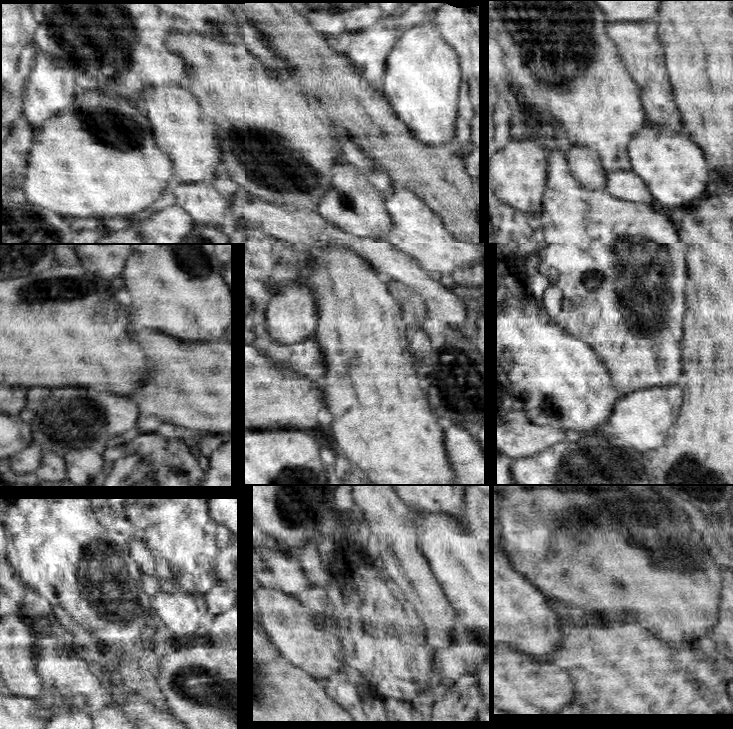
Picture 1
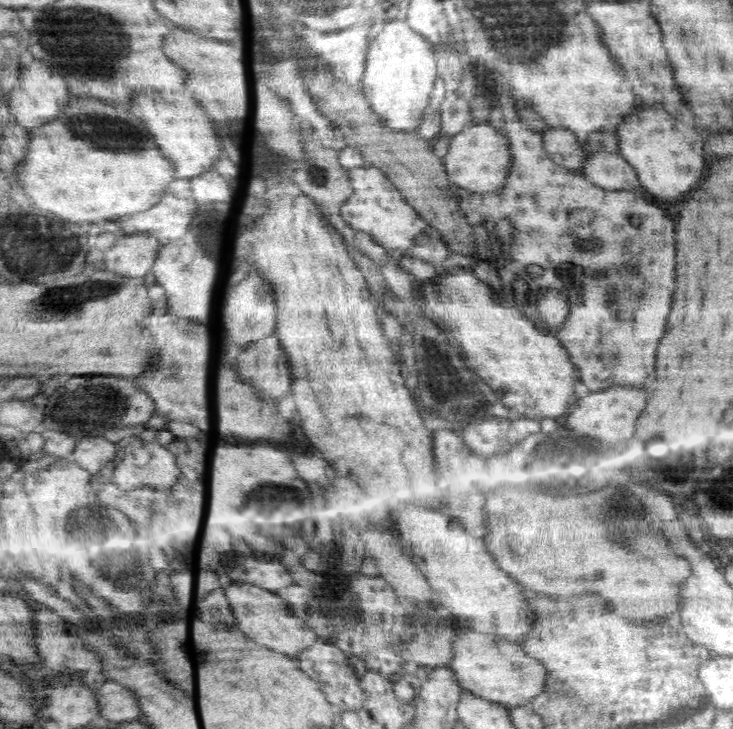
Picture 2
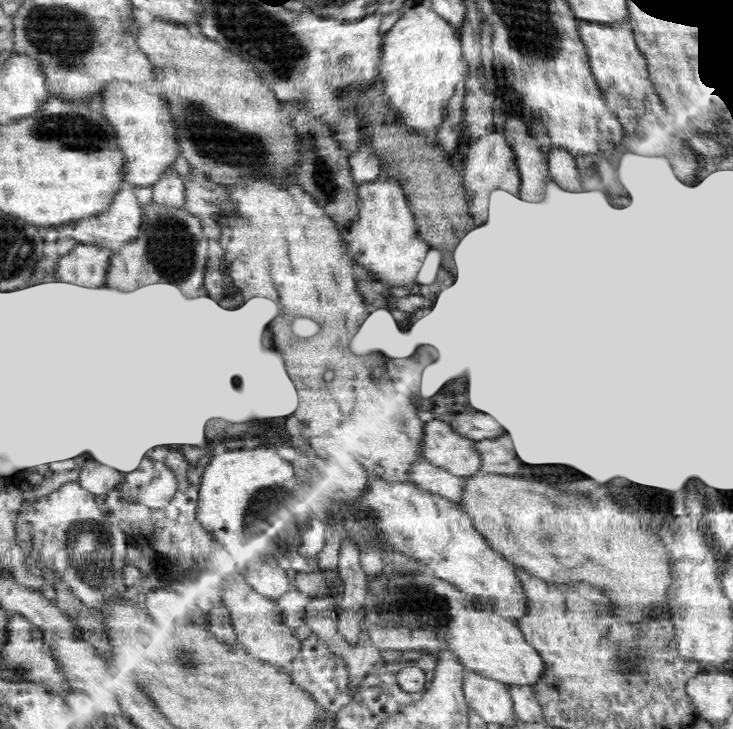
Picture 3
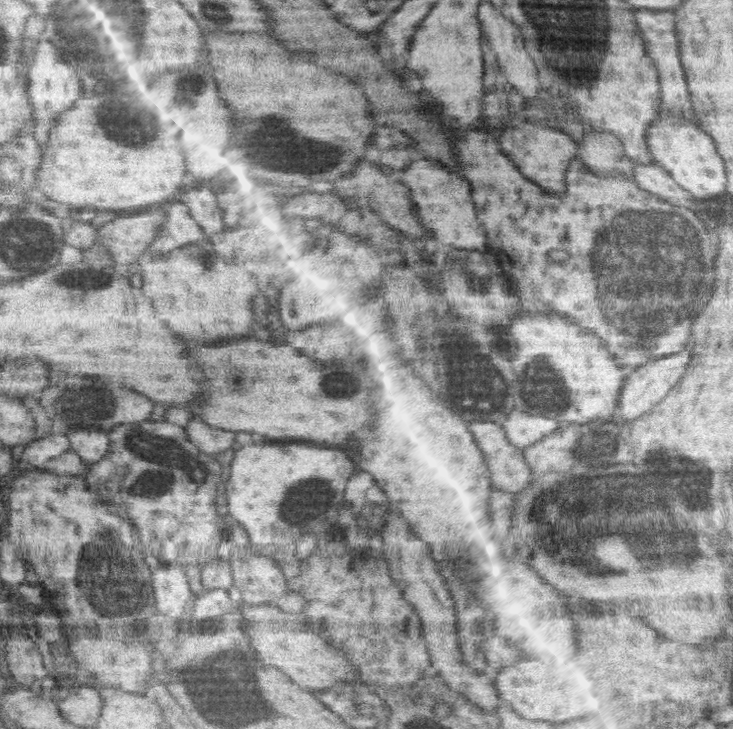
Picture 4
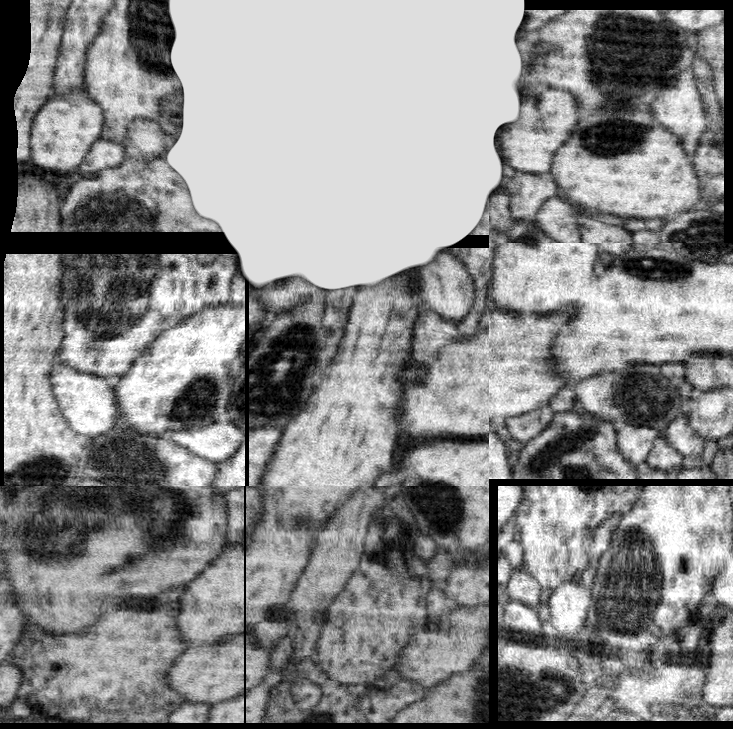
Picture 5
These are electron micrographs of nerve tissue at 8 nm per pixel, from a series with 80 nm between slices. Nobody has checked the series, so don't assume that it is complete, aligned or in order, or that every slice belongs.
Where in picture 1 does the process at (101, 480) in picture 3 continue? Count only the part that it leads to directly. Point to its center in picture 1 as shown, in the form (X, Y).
(82, 465)

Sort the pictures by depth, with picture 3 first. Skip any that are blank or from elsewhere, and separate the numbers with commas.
3, 2, 1, 5, 4

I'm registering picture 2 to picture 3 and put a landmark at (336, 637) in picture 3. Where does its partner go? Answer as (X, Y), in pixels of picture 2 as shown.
(335, 636)

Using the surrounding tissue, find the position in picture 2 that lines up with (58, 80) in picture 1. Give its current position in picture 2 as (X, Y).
(54, 87)

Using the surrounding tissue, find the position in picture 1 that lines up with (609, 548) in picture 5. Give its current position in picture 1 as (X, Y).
(131, 556)

